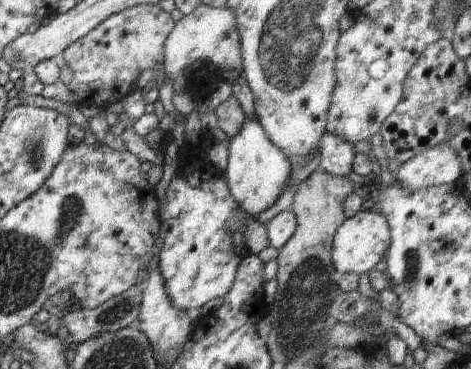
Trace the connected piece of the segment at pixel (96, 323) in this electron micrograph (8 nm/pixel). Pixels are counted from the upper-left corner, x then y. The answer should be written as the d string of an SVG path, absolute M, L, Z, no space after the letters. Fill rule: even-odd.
M134 284L124 293L111 297L94 309L66 312L63 315L66 330L77 345L104 332L115 332L137 321L143 298L140 284Z

